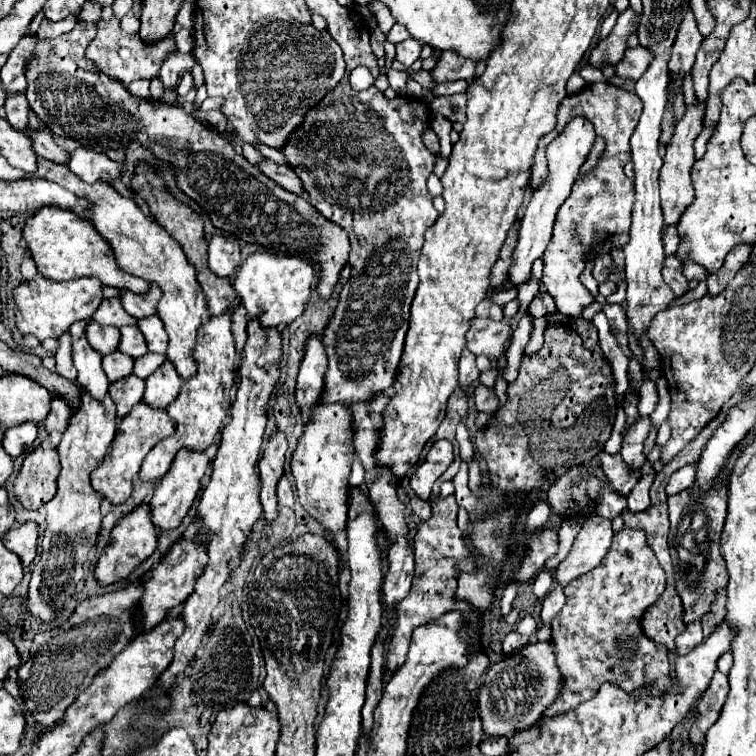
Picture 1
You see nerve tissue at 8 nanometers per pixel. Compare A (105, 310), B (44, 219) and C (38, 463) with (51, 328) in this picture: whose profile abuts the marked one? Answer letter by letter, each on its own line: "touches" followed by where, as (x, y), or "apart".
A: touches (96, 309)
B: touches (70, 279)
C: apart

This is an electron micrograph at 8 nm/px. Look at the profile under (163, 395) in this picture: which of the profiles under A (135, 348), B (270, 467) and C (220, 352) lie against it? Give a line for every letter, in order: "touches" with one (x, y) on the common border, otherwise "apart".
A: apart
B: apart
C: touches (176, 396)

